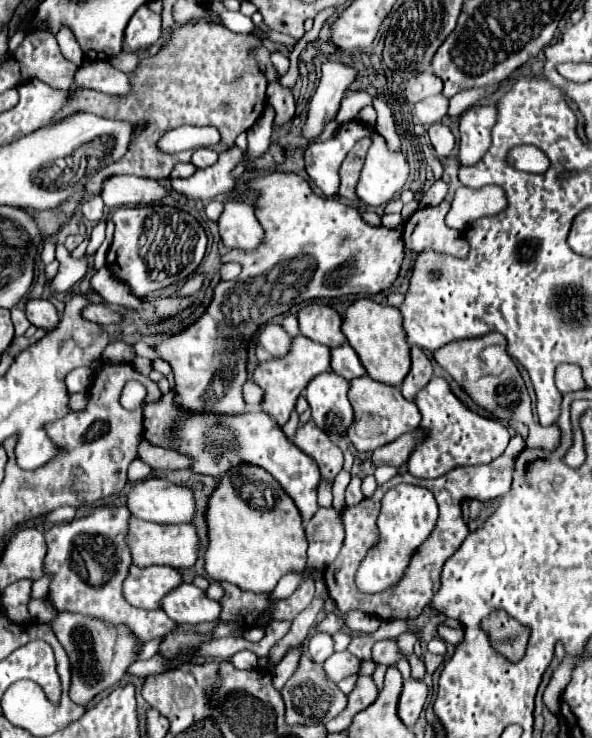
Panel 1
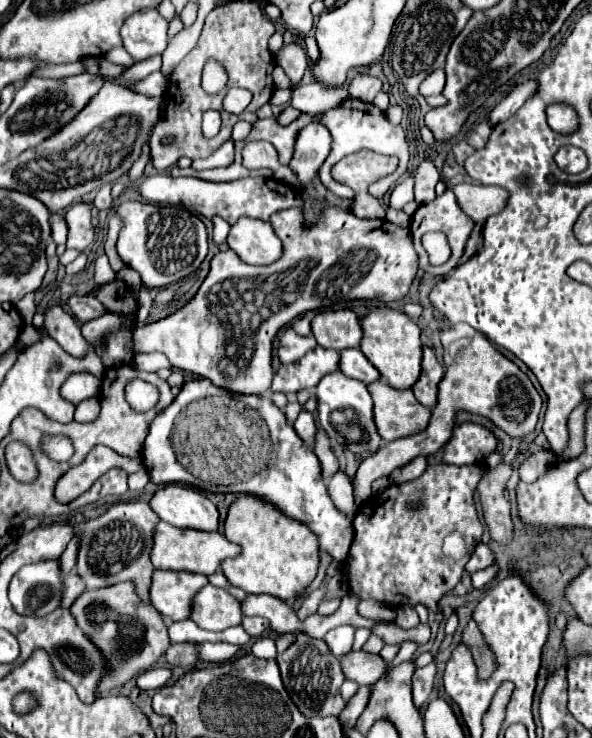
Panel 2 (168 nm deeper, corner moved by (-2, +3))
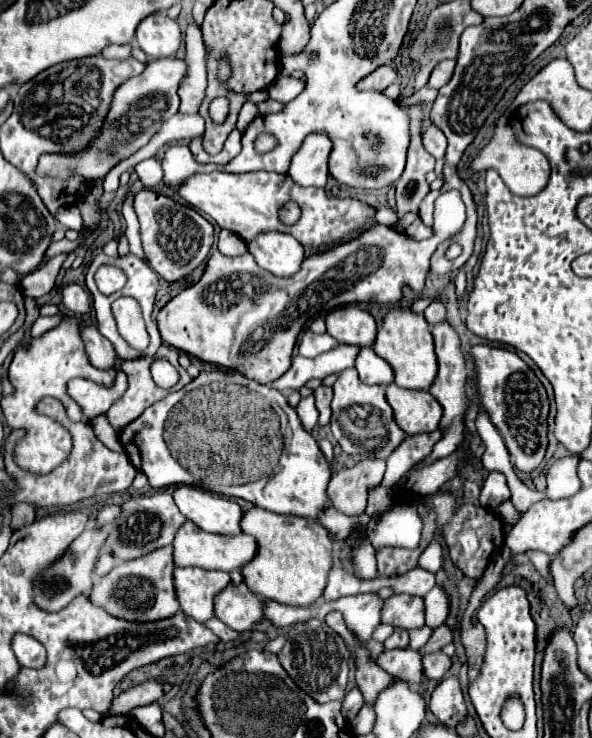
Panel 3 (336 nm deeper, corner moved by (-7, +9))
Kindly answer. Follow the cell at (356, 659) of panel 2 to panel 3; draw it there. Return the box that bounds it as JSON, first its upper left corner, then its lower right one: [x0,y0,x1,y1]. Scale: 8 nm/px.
[377,649,421,683]

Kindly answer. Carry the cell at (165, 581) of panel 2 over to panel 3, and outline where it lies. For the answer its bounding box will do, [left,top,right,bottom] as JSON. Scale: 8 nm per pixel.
[173,567,231,623]

